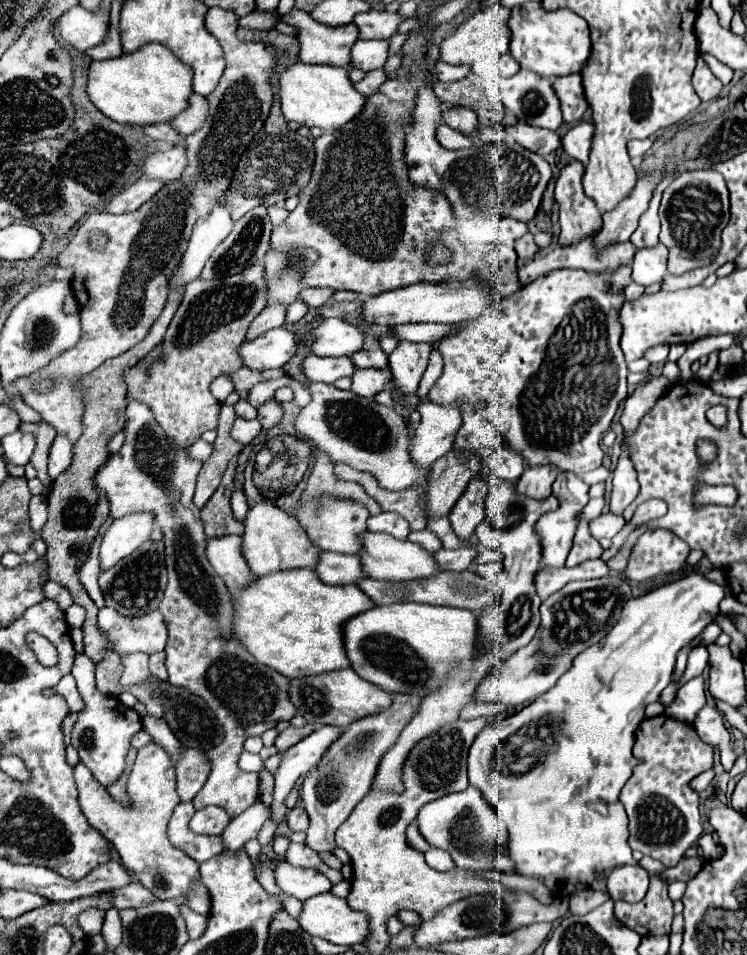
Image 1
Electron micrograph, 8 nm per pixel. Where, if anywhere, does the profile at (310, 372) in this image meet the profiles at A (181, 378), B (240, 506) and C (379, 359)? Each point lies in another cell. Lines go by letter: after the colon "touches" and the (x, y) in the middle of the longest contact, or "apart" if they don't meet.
A: apart
B: apart
C: touches (352, 362)

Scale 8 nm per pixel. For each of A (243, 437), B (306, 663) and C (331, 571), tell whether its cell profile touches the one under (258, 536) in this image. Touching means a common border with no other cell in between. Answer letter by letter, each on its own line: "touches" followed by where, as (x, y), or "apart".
A: apart
B: touches (284, 569)
C: touches (317, 560)

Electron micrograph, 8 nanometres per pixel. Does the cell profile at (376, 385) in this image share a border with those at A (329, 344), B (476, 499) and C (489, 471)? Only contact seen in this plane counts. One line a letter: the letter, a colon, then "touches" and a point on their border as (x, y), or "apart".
A: apart
B: apart
C: apart

